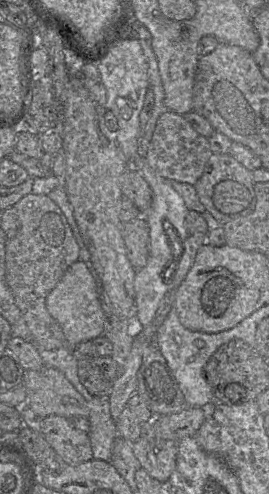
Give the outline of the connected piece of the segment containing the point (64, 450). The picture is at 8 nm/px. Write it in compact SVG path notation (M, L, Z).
M62 416L43 418L40 433L64 465L77 465L93 459L88 434L76 429L68 418Z

